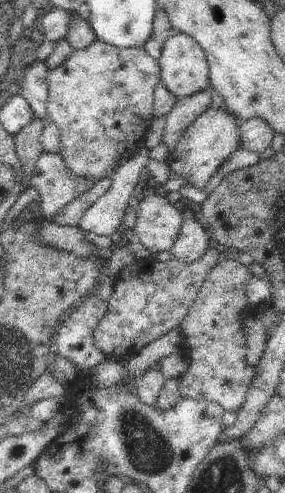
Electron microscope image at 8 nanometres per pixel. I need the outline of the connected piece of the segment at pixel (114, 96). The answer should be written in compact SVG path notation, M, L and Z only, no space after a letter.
M96 40L92 45L81 50L74 50L66 58L66 61L57 67L56 69L49 70L48 74L48 103L47 103L47 117L49 123L56 124L61 131L61 150L60 155L63 157L65 164L71 169L71 173L74 172L77 176L84 178L85 181L92 178L97 182L102 178L114 173L113 167L115 163L119 160L120 156L124 156L124 153L134 153L138 147L142 147L144 144L145 133L149 128L149 123L154 117L153 115L153 105L155 102L154 92L155 87L159 82L159 60L152 58L148 55L144 48L120 48L116 47L100 40Z

